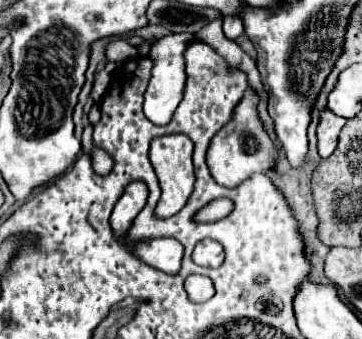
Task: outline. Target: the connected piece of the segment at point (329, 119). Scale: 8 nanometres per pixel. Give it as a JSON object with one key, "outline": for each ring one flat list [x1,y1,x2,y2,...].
{"outline":[[322,111,320,113,320,125,318,125,318,151,320,157,330,157,338,145,338,135,342,127,346,125,346,117,334,115,332,111]]}

